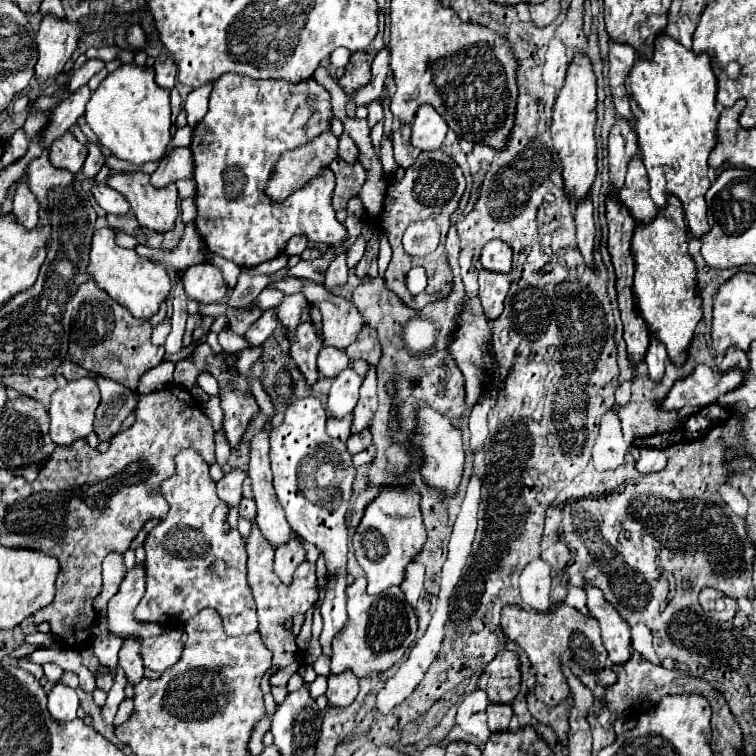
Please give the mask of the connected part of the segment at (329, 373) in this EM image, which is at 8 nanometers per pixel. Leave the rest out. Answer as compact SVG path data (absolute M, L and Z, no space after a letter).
M324 346L320 350L318 356L318 370L322 376L326 378L334 378L336 374L340 374L342 370L346 370L350 366L350 358L344 350L336 350L336 348L328 348Z

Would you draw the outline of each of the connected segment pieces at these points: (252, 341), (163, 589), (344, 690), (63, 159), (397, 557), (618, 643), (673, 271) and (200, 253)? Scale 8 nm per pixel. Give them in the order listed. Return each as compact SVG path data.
M270 308L270 310L264 310L262 318L256 320L256 322L246 330L246 334L244 334L248 348L256 348L256 346L260 346L260 344L272 334L272 330L274 330L276 326L278 326L276 312L274 312L272 308Z
M182 450L176 458L176 472L172 478L166 478L158 486L158 494L162 494L168 500L170 512L168 516L150 530L144 546L146 546L146 594L140 600L140 604L134 610L136 622L156 622L156 624L170 624L176 620L178 624L184 624L188 618L196 616L204 608L214 608L224 624L226 634L230 636L242 636L250 634L258 628L258 616L254 608L252 588L248 586L248 568L246 568L246 546L242 542L242 536L238 530L232 530L228 526L228 506L220 502L216 494L216 486L210 480L208 464L204 458L200 458L198 450Z
M352 672L330 674L326 698L332 706L350 706L358 696L358 678Z
M64 132L50 146L50 162L56 168L64 168L76 174L82 168L84 160L86 160L86 146L80 144L70 132Z
M382 488L380 496L366 508L352 538L356 560L368 580L368 594L380 594L388 586L400 586L406 566L422 552L426 528L420 514L420 494L414 488Z
M588 586L586 594L588 594L588 610L602 628L602 640L610 660L618 666L624 664L632 656L630 624L602 598L602 592L598 588Z
M676 196L668 198L668 206L660 210L648 226L640 226L634 230L632 254L636 262L634 292L638 298L638 308L644 322L648 324L650 334L654 336L646 354L648 376L654 382L660 382L668 356L670 362L676 362L676 366L680 366L680 362L688 358L688 346L694 338L698 322L702 320L702 300L700 296L696 296L696 266L688 254L688 224L684 220L682 202L678 202Z
M186 224L184 234L178 242L176 248L172 250L152 250L148 246L136 246L136 252L142 258L172 266L176 270L186 270L192 264L204 264L206 256L204 256L204 244L200 240L200 234L196 228L192 228L194 224Z

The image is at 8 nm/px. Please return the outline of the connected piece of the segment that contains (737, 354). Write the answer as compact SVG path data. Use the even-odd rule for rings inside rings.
M736 346L728 348L726 354L724 354L724 360L718 364L718 370L720 372L726 372L730 368L740 368L740 370L748 372L748 356L746 356L746 352L742 352Z

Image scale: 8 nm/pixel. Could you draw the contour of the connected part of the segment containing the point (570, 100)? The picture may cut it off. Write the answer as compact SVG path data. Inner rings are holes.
M576 54L568 66L566 82L556 98L554 104L554 122L552 122L552 140L554 148L558 150L558 156L564 166L564 184L566 184L566 194L582 200L592 188L592 182L596 178L596 138L594 136L596 114L596 76L592 62L588 54Z

